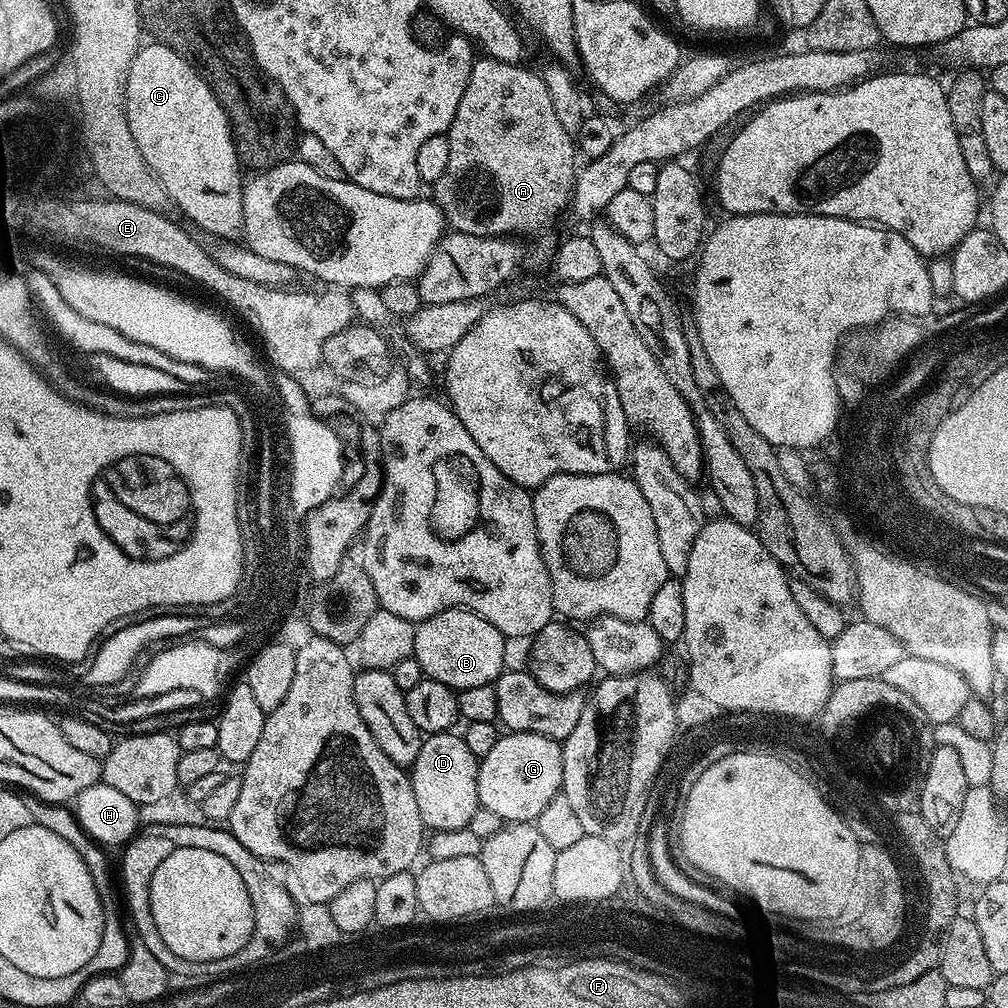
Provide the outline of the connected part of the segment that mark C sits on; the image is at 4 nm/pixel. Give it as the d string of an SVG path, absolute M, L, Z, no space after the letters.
M159 42L151 43L145 43L140 48L130 66L128 85L125 88L125 116L128 119L129 136L137 144L142 158L163 182L175 207L180 207L190 219L197 220L204 228L211 224L220 228L221 237L235 237L244 222L246 184L243 179L240 181L242 161L236 153L232 125L203 75L174 49Z

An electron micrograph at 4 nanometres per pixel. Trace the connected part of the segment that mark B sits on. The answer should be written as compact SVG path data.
M448 608L416 624L412 655L422 666L427 679L459 690L483 684L495 685L506 668L504 644L506 637L477 612L470 612L467 608Z

